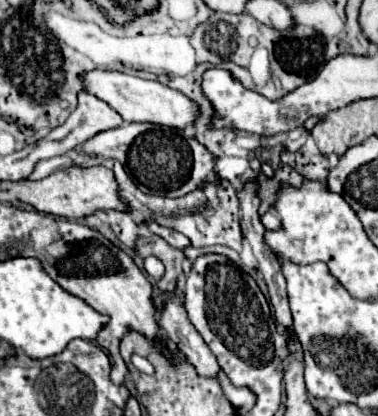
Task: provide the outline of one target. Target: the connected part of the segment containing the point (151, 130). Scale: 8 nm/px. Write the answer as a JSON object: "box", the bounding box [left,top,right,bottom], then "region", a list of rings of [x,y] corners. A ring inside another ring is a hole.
{"box":[82,123,218,197],"region":[[[122,123],[120,127],[100,131],[90,137],[86,143],[82,143],[82,153],[118,159],[138,189],[150,195],[182,197],[188,191],[194,191],[202,181],[212,181],[218,185],[214,157],[208,153],[208,149],[194,137],[186,137],[172,127],[160,127],[154,123]]]}

